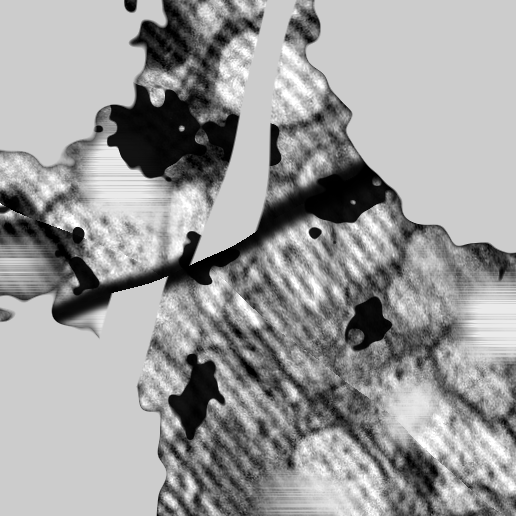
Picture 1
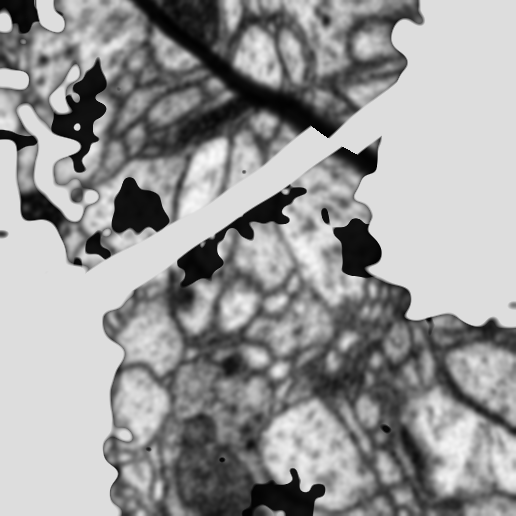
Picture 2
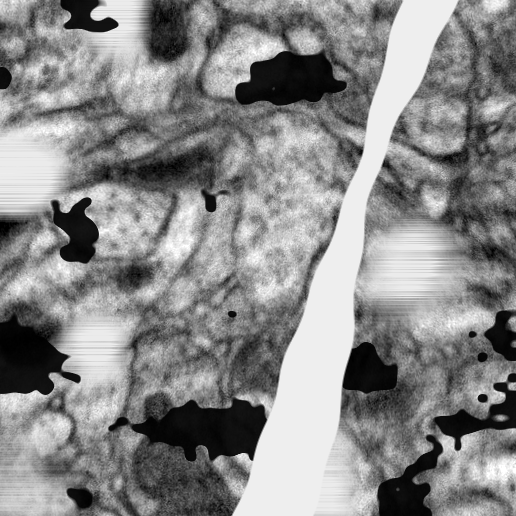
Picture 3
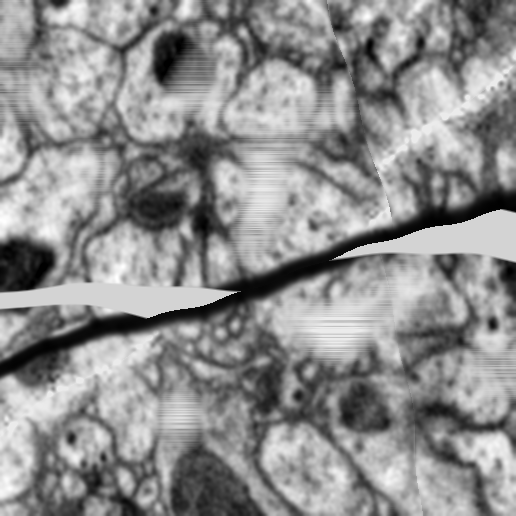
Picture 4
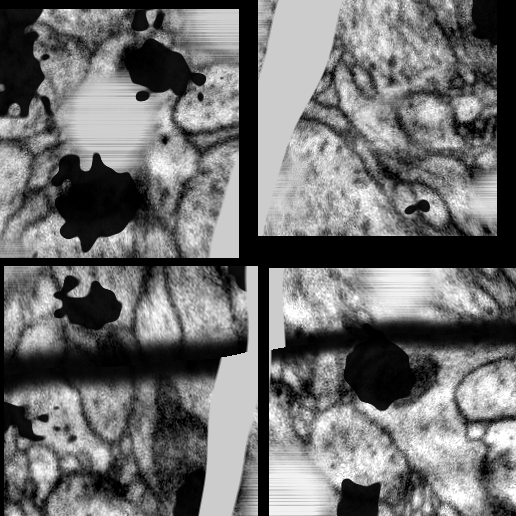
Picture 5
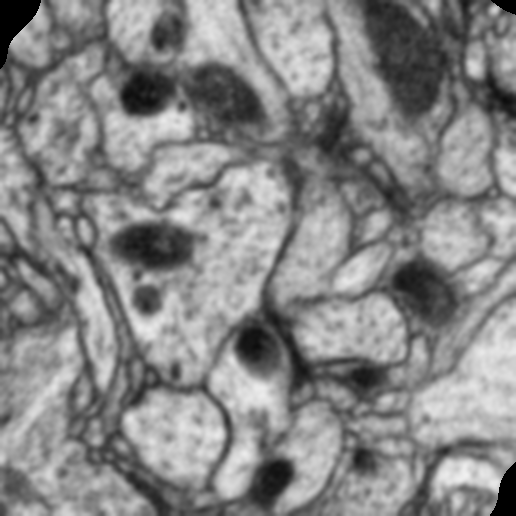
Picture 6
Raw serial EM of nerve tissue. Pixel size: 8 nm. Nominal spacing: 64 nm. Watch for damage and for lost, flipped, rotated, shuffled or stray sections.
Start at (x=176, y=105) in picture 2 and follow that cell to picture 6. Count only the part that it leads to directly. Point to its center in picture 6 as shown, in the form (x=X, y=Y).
(x=344, y=398)

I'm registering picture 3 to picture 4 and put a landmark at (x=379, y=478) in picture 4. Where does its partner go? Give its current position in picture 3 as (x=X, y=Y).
(x=397, y=471)

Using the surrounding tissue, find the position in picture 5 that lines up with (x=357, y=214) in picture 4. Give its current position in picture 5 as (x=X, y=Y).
(x=344, y=157)

